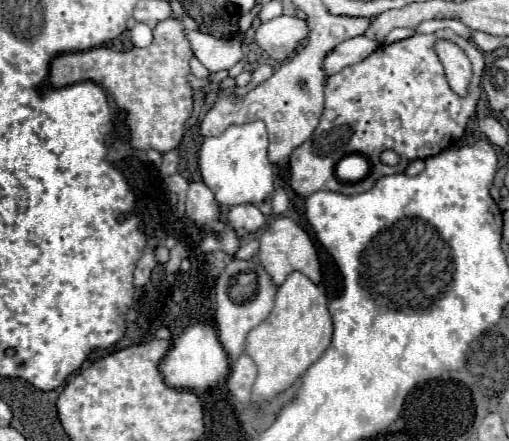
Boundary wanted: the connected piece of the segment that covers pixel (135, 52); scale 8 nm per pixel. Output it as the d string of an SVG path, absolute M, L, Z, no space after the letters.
M168 18L154 28L154 40L146 48L132 48L130 52L102 52L102 48L92 48L54 58L45 84L62 88L92 80L104 86L114 96L118 108L128 112L126 124L130 126L132 148L168 152L180 144L184 122L192 114L192 88L186 78L190 74L190 58L192 48L184 36L182 22Z

